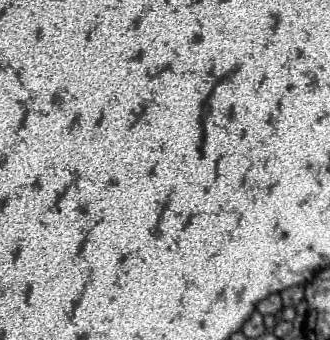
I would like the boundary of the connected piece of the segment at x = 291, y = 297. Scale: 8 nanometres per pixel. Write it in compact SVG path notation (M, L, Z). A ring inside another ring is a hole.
M295 285L295 287L289 287L281 293L281 299L283 299L283 305L285 307L295 307L299 301L303 301L303 287L301 285Z

